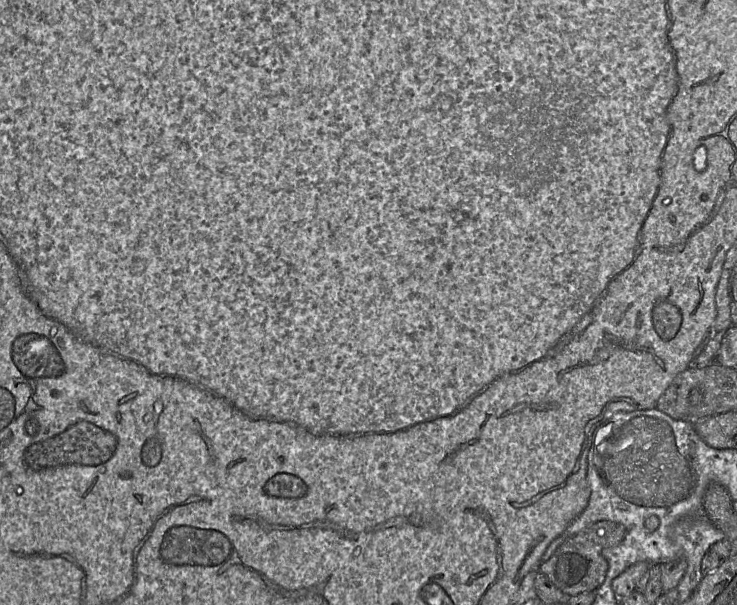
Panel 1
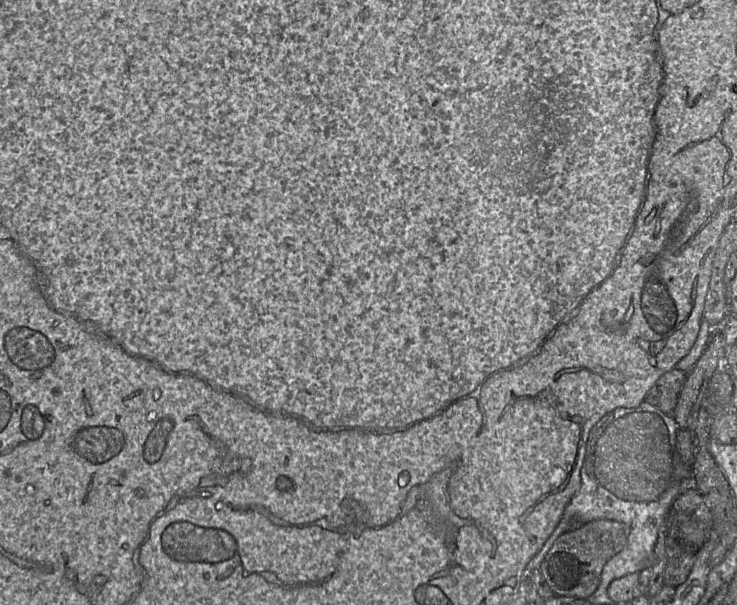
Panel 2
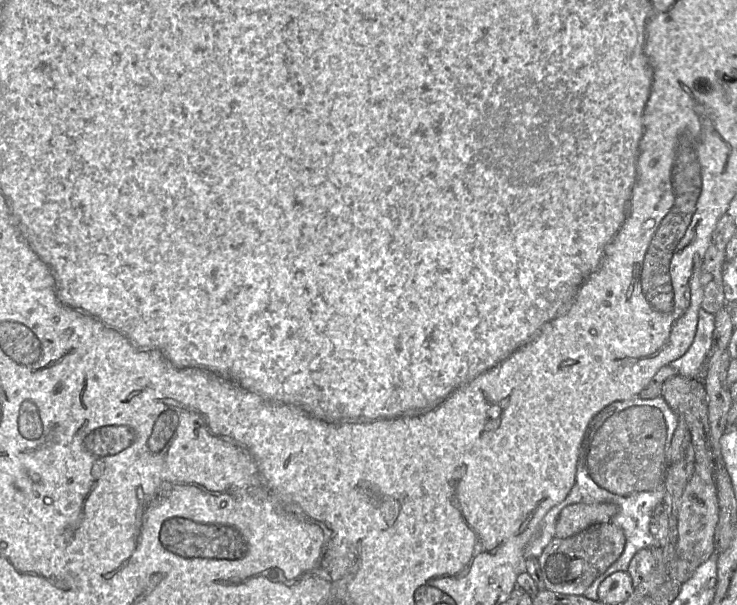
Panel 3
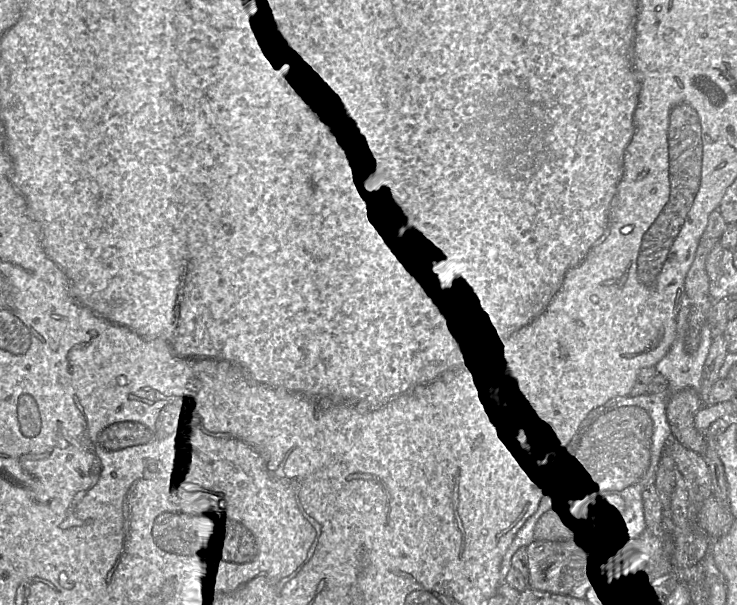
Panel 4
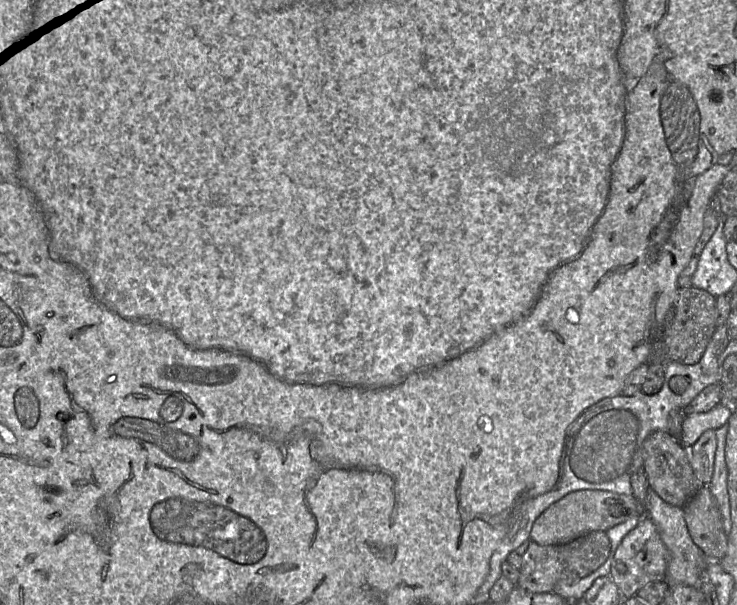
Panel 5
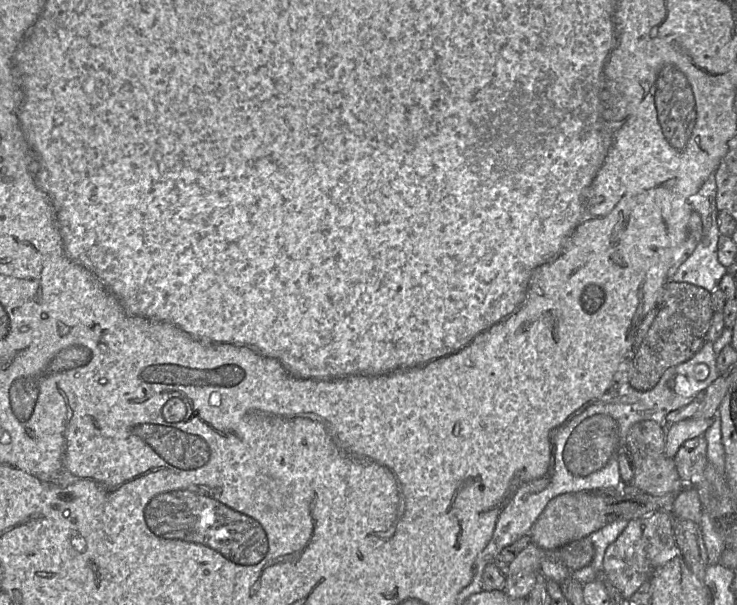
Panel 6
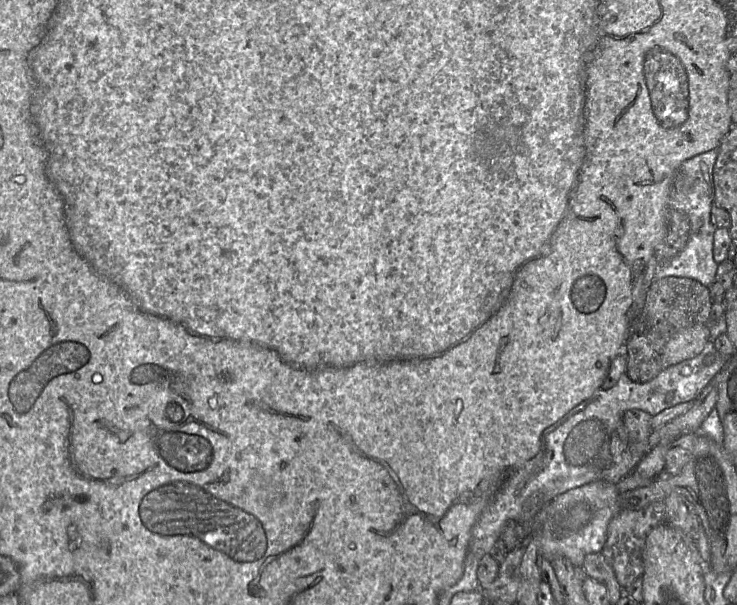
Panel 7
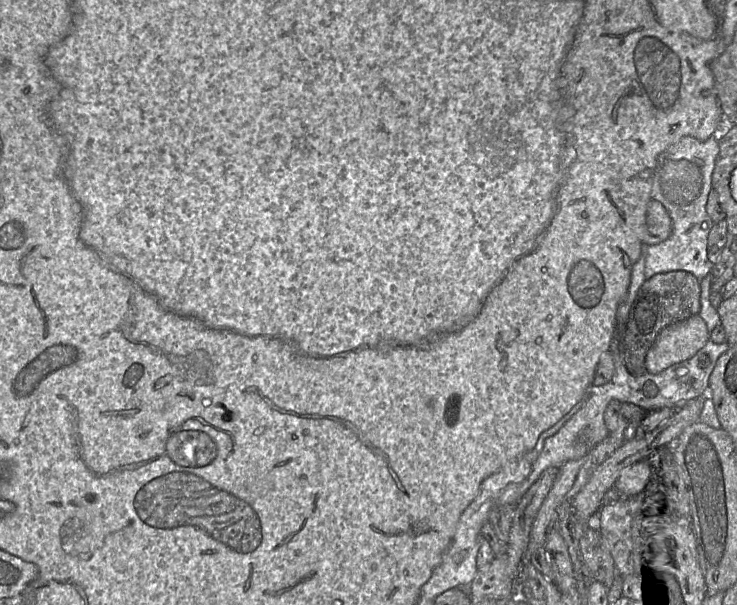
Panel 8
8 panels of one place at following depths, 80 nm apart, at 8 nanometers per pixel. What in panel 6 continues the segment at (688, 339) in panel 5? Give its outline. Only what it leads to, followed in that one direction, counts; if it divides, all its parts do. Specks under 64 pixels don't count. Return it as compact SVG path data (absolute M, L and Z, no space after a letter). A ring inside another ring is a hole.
M667 281L658 298L654 320L632 354L628 372L630 385L639 391L651 390L670 367L698 353L706 342L714 314L711 292L686 282Z

